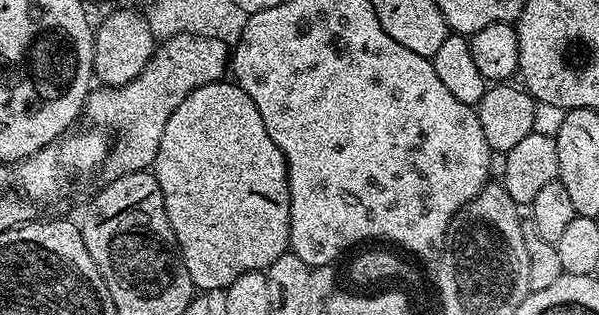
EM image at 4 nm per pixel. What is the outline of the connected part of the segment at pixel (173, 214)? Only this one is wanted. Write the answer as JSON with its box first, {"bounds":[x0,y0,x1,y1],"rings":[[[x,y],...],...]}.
{"bounds":[152,82,290,294],"rings":[[[219,82],[200,86],[172,110],[172,118],[164,125],[164,135],[160,138],[160,150],[156,150],[156,158],[152,171],[156,182],[160,182],[160,190],[164,194],[164,206],[168,214],[168,222],[174,231],[174,240],[178,244],[178,251],[182,254],[182,261],[192,278],[195,289],[211,294],[217,290],[225,290],[240,274],[245,272],[261,272],[272,266],[280,254],[287,252],[290,246],[290,175],[286,169],[284,154],[272,142],[272,134],[264,127],[264,118],[260,118],[260,110],[256,110],[256,102],[244,94],[244,90],[237,82]]]}

